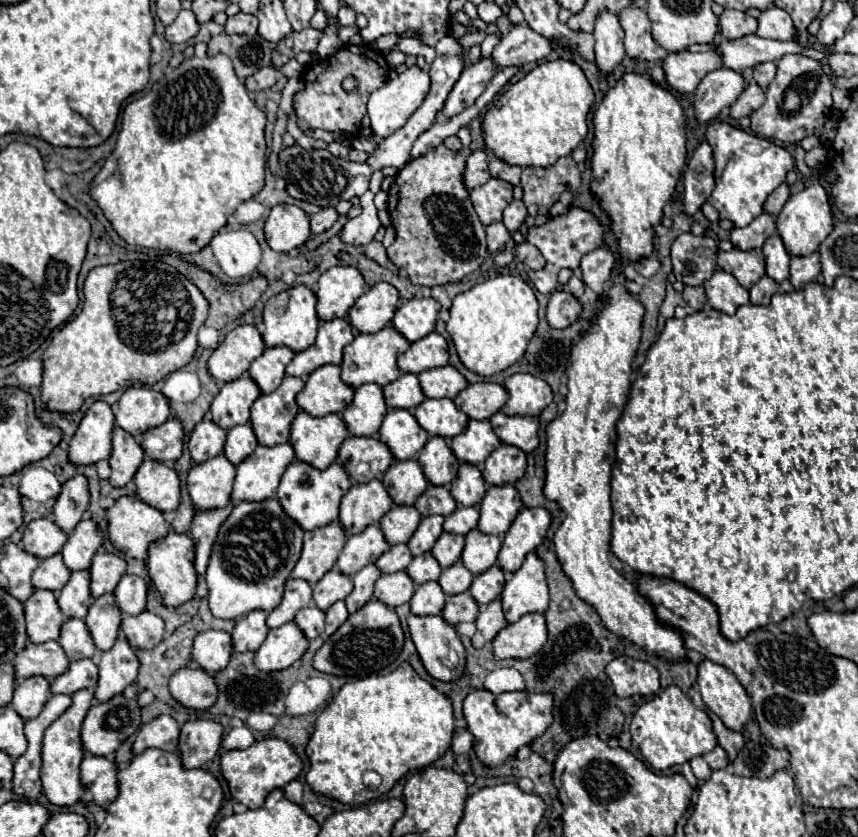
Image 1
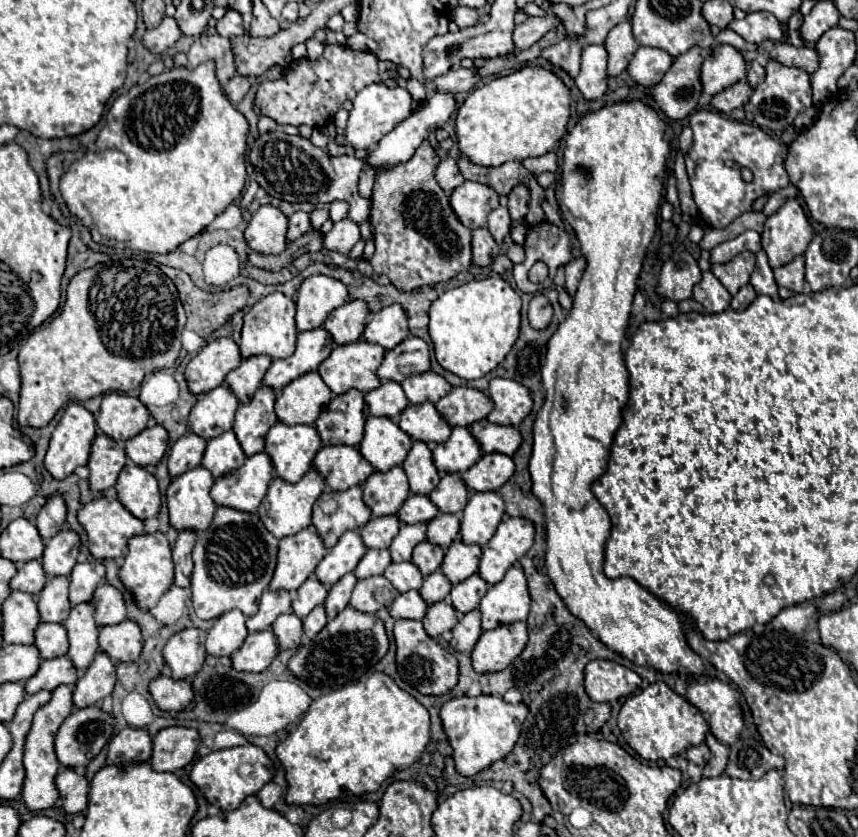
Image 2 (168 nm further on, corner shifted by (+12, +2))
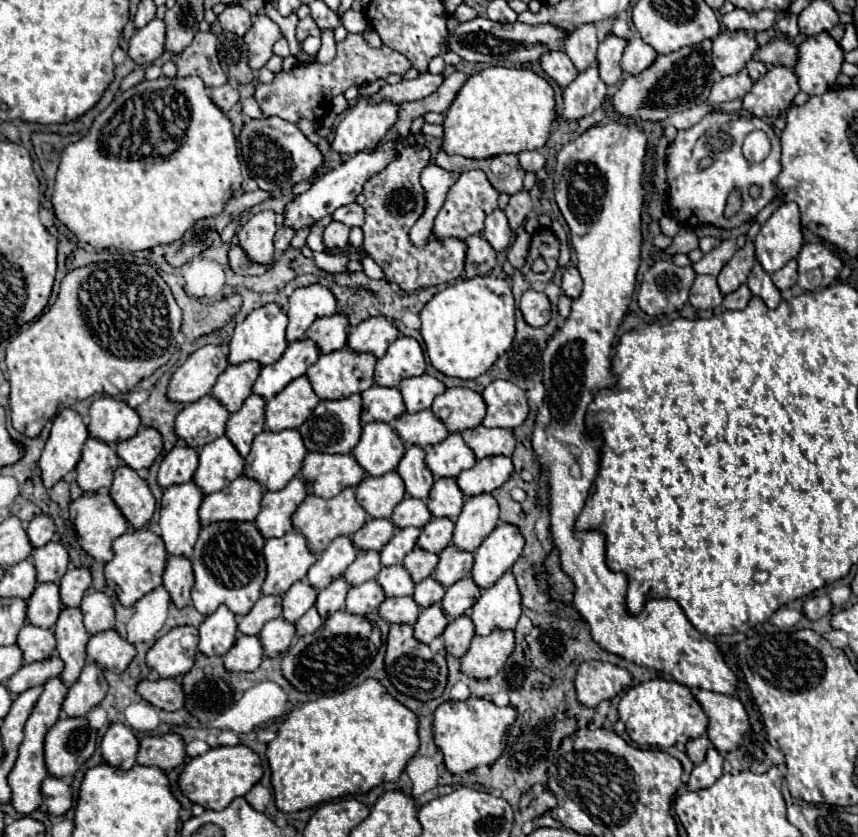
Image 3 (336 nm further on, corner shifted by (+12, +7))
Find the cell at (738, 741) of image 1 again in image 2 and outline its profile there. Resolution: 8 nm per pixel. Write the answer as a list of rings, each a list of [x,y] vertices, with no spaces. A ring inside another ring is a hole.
[[[710,732],[706,736],[706,746],[710,748],[712,756],[710,756],[708,764],[702,770],[702,778],[716,778],[716,776],[720,776],[724,772],[724,768],[728,764],[728,746],[720,744]]]

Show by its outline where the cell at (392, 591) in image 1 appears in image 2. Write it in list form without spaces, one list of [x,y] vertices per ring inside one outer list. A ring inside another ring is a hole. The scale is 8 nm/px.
[[[370,576],[358,580],[358,584],[354,586],[350,606],[354,610],[374,614],[380,608],[388,608],[394,598],[396,598],[396,590],[384,576]]]

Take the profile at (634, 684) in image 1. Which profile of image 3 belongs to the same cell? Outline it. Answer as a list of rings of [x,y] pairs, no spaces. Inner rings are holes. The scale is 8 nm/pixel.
[[[584,661],[580,667],[578,667],[578,673],[576,673],[576,695],[578,695],[578,701],[586,707],[596,707],[600,701],[604,699],[612,699],[616,697],[618,693],[622,693],[624,689],[628,689],[632,685],[632,675],[630,671],[622,669],[622,667],[616,667],[612,663],[602,663],[602,661]]]

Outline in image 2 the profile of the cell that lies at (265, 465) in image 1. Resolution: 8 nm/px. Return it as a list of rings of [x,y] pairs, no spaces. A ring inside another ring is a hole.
[[[260,452],[246,458],[244,466],[218,478],[212,486],[212,500],[216,506],[236,508],[240,512],[258,512],[272,480],[272,462],[268,454]]]

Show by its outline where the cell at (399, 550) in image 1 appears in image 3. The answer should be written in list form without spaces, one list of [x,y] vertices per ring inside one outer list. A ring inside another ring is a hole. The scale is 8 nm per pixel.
[[[360,549],[356,561],[346,569],[344,577],[346,577],[346,581],[350,585],[360,585],[364,581],[374,579],[380,569],[382,569],[380,553],[378,551],[364,551],[364,549]]]

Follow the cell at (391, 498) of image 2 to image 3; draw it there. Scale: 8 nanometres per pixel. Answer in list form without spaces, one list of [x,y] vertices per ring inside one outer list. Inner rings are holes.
[[[396,471],[382,477],[364,477],[356,487],[356,499],[370,517],[392,517],[394,507],[404,499],[404,481]]]

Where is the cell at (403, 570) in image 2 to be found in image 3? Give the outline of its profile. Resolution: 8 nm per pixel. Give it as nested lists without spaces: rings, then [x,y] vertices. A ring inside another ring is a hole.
[[[404,565],[382,567],[382,571],[376,575],[376,581],[384,589],[386,597],[402,597],[414,593],[414,581]]]

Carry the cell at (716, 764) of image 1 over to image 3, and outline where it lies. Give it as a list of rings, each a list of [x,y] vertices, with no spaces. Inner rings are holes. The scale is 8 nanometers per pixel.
[[[702,735],[702,737],[690,739],[690,741],[686,743],[686,753],[688,753],[690,761],[692,761],[694,765],[698,765],[698,763],[704,761],[708,747],[710,747],[710,739],[708,739],[706,735]]]

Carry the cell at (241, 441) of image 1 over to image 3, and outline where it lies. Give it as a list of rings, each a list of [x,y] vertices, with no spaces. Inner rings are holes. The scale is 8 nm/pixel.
[[[222,435],[212,443],[204,445],[200,451],[200,465],[196,469],[196,483],[208,495],[212,491],[224,489],[232,479],[240,477],[244,471],[244,457],[236,451],[232,441]]]

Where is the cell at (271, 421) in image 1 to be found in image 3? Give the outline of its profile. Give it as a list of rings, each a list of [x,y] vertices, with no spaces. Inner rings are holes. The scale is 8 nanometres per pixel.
[[[250,395],[244,401],[242,409],[232,413],[226,423],[230,425],[230,433],[226,431],[226,435],[230,437],[230,441],[240,451],[242,457],[250,453],[254,435],[258,435],[264,429],[264,407],[266,407],[266,401],[260,395]]]

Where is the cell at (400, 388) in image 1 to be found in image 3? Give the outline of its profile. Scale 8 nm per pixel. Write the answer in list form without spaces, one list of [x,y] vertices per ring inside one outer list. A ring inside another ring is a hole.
[[[374,385],[362,393],[362,423],[394,421],[406,411],[402,393],[396,387]]]

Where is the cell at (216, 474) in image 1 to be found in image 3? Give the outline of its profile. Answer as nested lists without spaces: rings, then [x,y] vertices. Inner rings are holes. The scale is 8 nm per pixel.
[[[194,483],[172,485],[164,489],[160,509],[160,529],[168,553],[192,557],[194,545],[200,533],[200,503],[204,499],[202,489]]]

